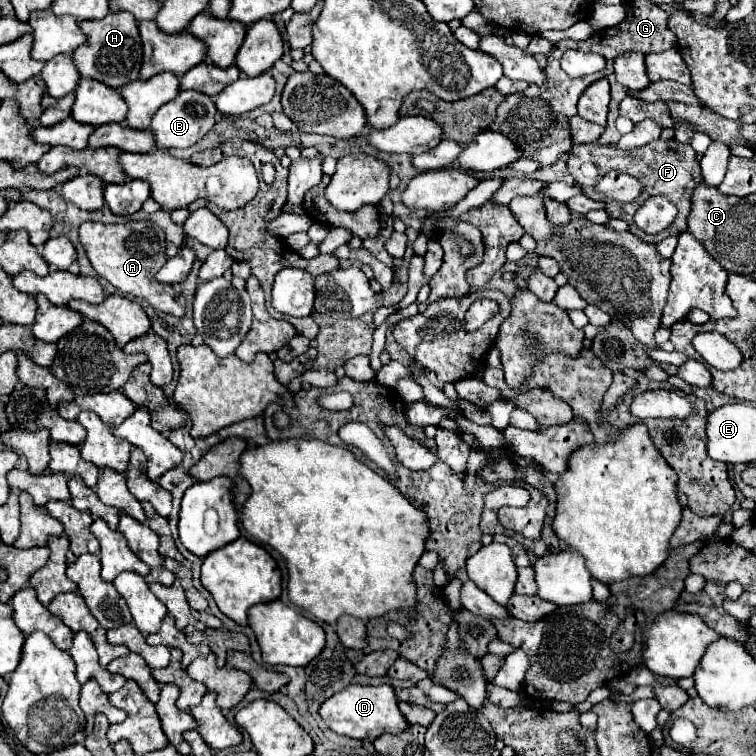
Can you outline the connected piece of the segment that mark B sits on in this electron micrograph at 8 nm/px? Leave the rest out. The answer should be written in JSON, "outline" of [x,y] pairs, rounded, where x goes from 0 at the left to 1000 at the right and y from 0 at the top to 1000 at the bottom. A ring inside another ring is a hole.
{"outline":[[[238,119],[238,124],[217,138],[201,156],[198,172],[206,183],[206,196],[222,198],[222,196],[251,196],[257,193],[272,175],[280,172],[286,164],[286,140],[278,127],[259,122],[259,119]]]}

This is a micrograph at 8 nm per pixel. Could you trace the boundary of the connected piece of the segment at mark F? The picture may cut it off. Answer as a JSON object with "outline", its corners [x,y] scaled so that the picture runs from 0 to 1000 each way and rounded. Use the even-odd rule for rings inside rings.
{"outline":[[[865,185],[854,193],[847,193],[847,196],[839,196],[839,198],[820,198],[817,193],[807,193],[807,190],[759,190],[757,198],[751,201],[751,212],[749,212],[749,220],[751,220],[751,228],[754,233],[762,238],[762,243],[770,249],[770,254],[786,265],[794,265],[794,257],[786,254],[786,241],[791,241],[799,228],[804,225],[820,225],[820,228],[828,228],[828,230],[836,230],[841,235],[849,238],[852,243],[852,251],[849,251],[849,259],[839,267],[839,270],[817,270],[817,278],[815,278],[815,288],[823,288],[825,294],[833,296],[833,307],[844,315],[849,315],[852,320],[860,320],[860,323],[870,323],[873,317],[878,317],[881,312],[897,312],[907,304],[907,286],[913,280],[913,259],[915,259],[915,251],[923,241],[929,241],[929,230],[926,230],[926,220],[923,220],[923,212],[921,212],[921,201],[915,193],[910,190],[899,190],[897,185]],[[865,257],[876,257],[876,259],[884,259],[884,265],[889,265],[894,272],[897,272],[897,283],[894,283],[894,291],[889,294],[889,299],[873,310],[852,310],[849,304],[844,304],[839,299],[839,280],[841,275],[857,265],[860,259]]]}

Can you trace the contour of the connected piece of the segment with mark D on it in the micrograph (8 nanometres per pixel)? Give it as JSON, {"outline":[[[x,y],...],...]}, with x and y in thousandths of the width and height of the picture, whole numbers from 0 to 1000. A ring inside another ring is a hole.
{"outline":[[[463,905],[460,910],[450,913],[447,918],[437,921],[426,934],[423,934],[423,947],[431,955],[437,966],[442,966],[450,974],[460,976],[500,976],[505,971],[532,971],[540,963],[537,950],[526,939],[526,923],[513,905],[503,907],[476,907],[476,905]]]}

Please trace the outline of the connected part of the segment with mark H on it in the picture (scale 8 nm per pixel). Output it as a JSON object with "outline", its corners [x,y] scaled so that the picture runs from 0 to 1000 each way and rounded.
{"outline":[[[143,19],[135,26],[103,29],[103,34],[111,40],[114,56],[95,69],[95,79],[108,103],[138,108],[146,116],[161,116],[169,108],[183,106],[183,93],[188,85],[188,56],[180,24],[175,19]]]}

